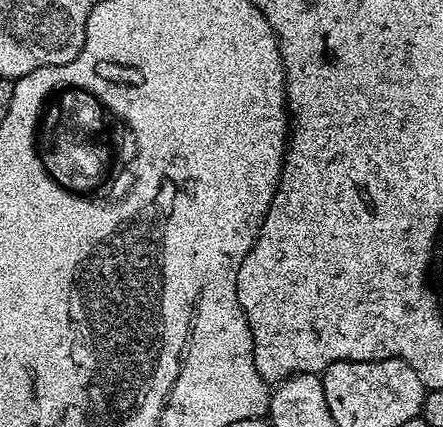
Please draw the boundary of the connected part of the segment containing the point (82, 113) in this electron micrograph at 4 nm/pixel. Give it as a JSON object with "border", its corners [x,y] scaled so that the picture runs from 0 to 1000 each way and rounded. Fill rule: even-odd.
{"border":[[[126,192],[126,201],[108,201],[108,220],[90,230],[90,258],[81,258],[81,286],[72,286],[72,361],[81,361],[81,379],[90,379],[90,398],[99,398],[99,417],[126,436],[126,445],[144,445],[153,464],[181,464],[181,473],[199,473],[199,482],[271,482],[271,473],[289,473],[289,454],[307,445],[307,417],[316,417],[316,323],[307,323],[307,295],[289,286],[289,267],[271,267],[262,248],[244,248],[226,220],[217,220],[217,201],[181,201],[181,192]],[[273,370],[280,377],[280,419],[262,436],[262,389],[253,377]]]}

